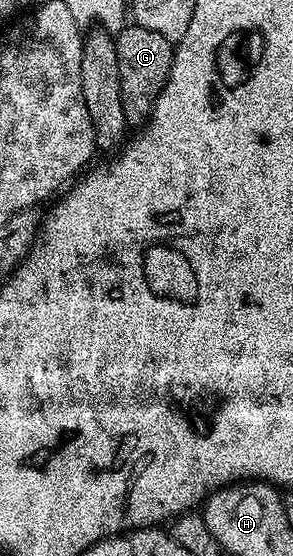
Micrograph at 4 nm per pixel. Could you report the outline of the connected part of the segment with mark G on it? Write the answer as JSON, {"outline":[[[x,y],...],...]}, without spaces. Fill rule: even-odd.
{"outline":[[[135,25],[121,27],[115,32],[114,38],[118,49],[118,77],[122,81],[124,112],[129,124],[147,124],[172,68],[173,40],[162,37],[162,33],[154,33],[154,29]]]}

